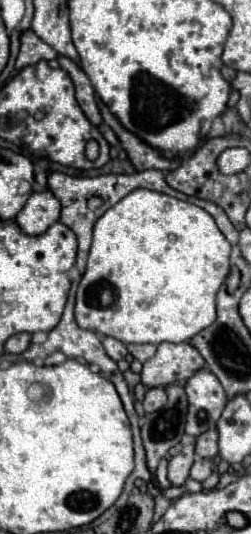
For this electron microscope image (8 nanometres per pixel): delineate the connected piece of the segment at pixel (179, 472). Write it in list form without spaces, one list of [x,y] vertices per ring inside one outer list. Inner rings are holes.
[[[195,442],[183,446],[183,450],[169,460],[169,480],[173,486],[181,486],[189,478],[193,458],[195,458]]]

